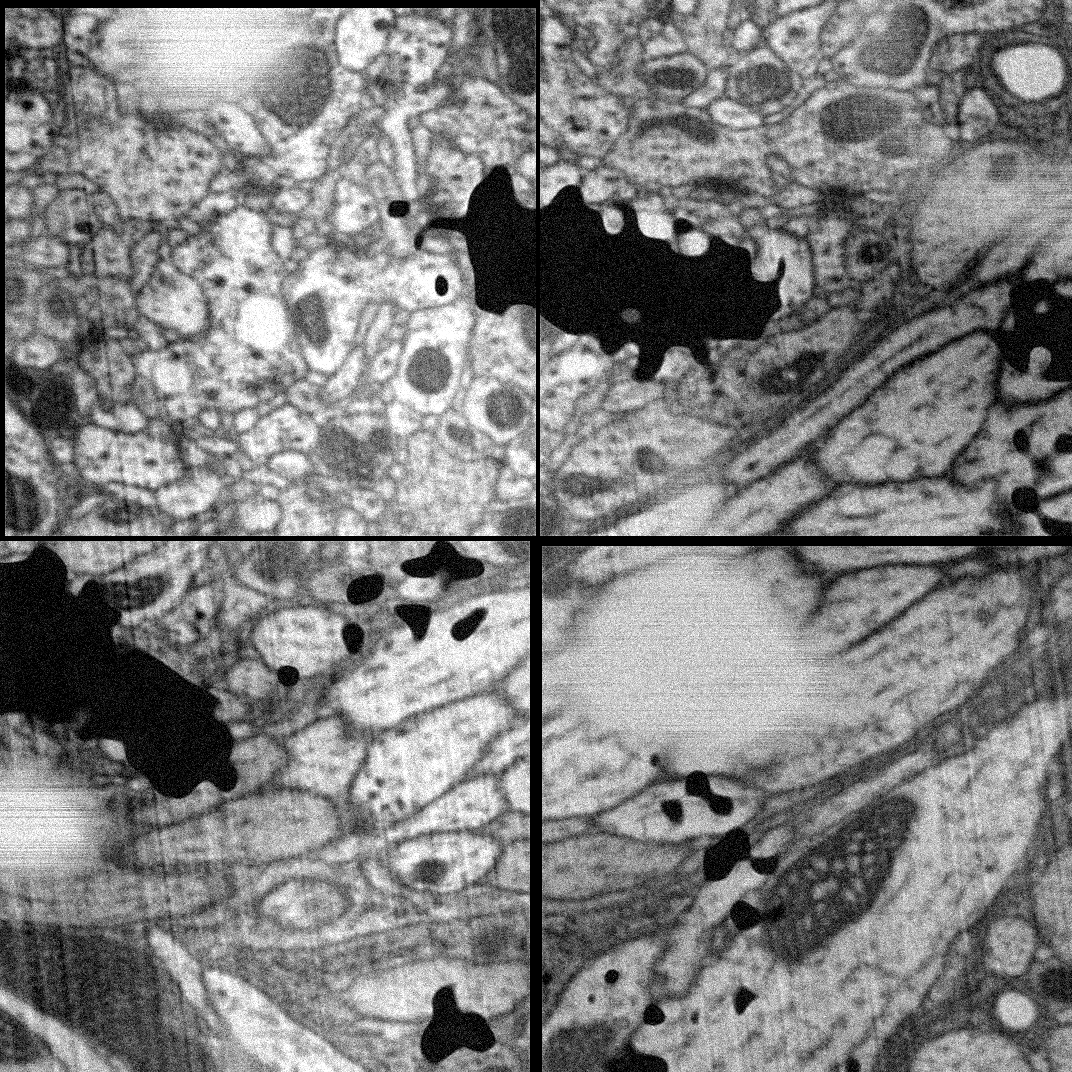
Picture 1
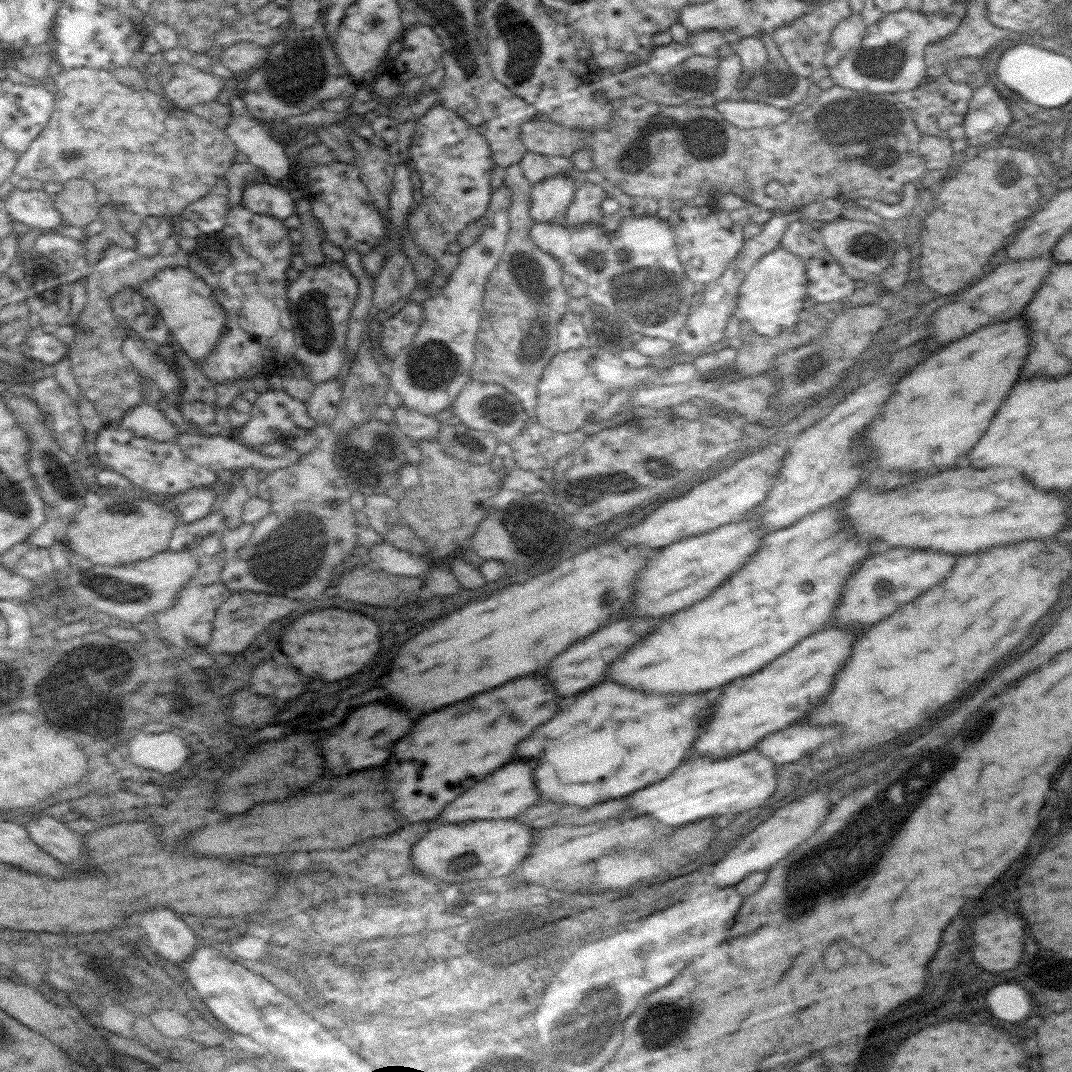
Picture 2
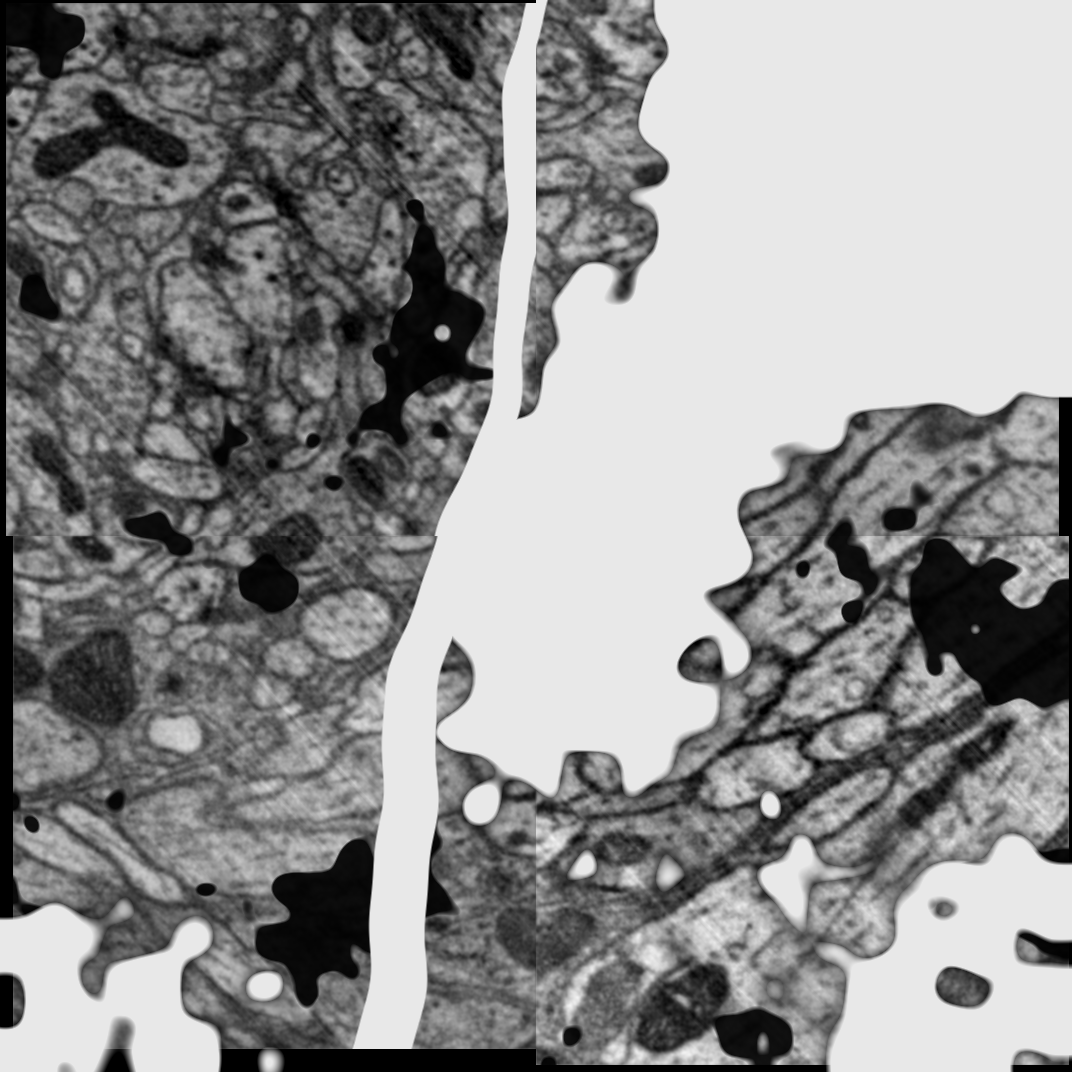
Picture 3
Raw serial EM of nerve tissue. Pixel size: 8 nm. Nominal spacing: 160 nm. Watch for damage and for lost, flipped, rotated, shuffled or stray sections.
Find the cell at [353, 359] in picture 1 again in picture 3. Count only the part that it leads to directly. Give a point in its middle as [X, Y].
[308, 425]

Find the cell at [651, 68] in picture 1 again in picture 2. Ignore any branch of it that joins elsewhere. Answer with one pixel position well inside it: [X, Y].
[696, 77]

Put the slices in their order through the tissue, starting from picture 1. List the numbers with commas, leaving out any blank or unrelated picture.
1, 2, 3

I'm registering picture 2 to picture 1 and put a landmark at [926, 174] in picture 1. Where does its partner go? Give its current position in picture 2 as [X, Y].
[923, 175]

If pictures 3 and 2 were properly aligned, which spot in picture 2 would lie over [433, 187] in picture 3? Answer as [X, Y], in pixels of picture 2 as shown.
[444, 188]

